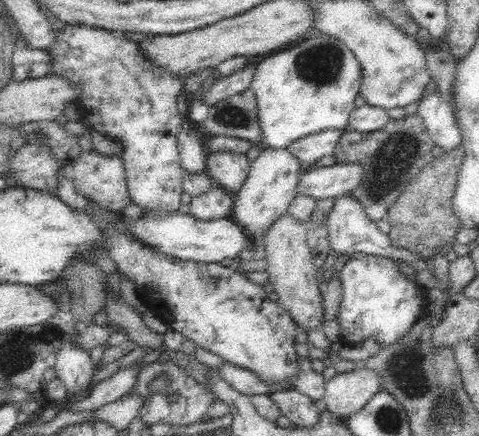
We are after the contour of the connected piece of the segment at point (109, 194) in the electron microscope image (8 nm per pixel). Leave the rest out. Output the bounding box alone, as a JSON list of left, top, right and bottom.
[68,148,132,213]

